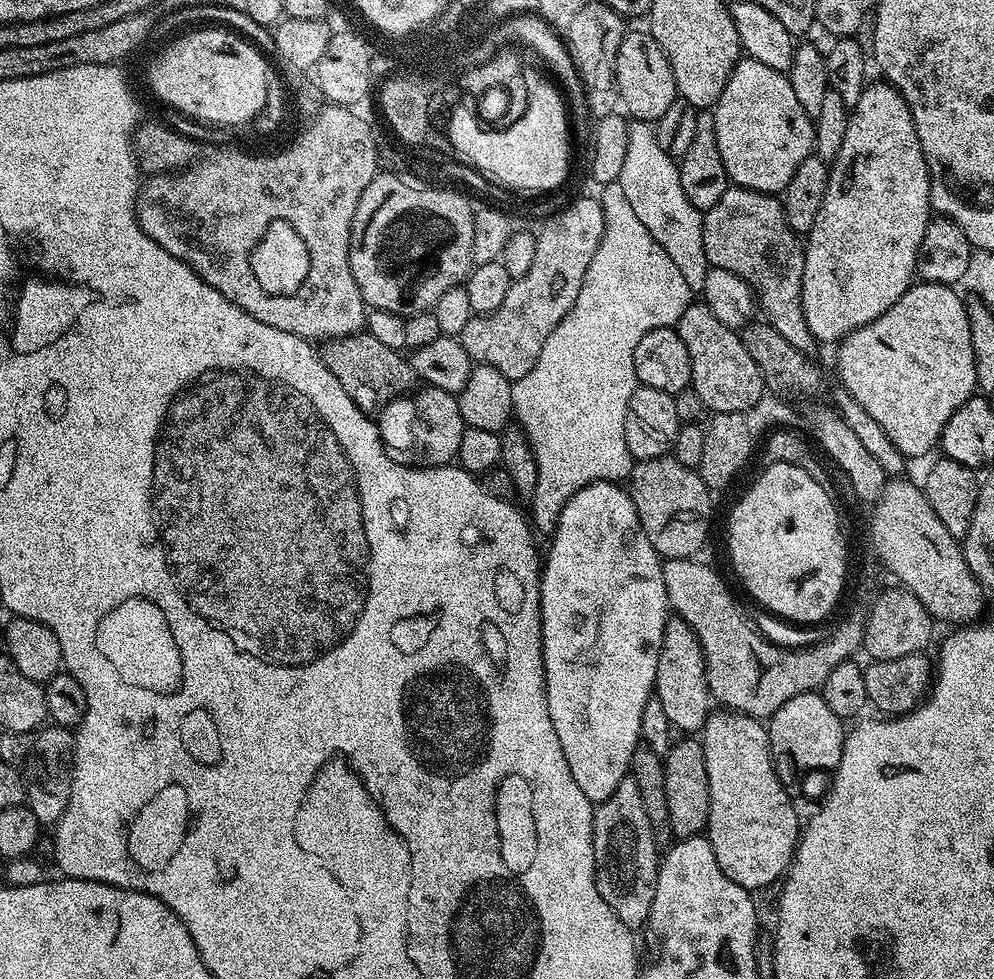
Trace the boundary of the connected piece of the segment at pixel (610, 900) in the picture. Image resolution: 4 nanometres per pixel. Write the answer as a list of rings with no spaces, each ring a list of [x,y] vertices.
[[[630,774],[618,782],[618,790],[614,790],[610,798],[595,805],[592,845],[598,894],[602,894],[606,906],[622,918],[625,926],[633,930],[643,929],[654,906],[654,890],[662,856],[659,851],[656,853],[658,841],[650,826],[650,818],[646,818],[646,806],[642,806],[638,782]]]

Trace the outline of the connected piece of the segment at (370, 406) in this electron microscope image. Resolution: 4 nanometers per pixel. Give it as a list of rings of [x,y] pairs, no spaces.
[[[366,330],[346,338],[327,341],[322,348],[326,370],[330,370],[334,378],[338,378],[342,390],[346,390],[346,394],[354,398],[357,406],[369,414],[379,413],[396,402],[392,400],[398,399],[403,392],[413,391],[412,383],[417,383],[417,374],[411,363],[400,356],[403,355],[397,349],[378,342],[378,338],[374,338]]]

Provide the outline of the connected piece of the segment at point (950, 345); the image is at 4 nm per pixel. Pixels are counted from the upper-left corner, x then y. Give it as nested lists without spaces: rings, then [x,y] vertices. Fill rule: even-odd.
[[[913,283],[912,287],[906,290],[906,294],[902,294],[902,298],[898,298],[898,302],[894,302],[894,306],[890,306],[890,310],[886,310],[886,314],[874,318],[874,322],[862,326],[858,330],[854,330],[838,344],[840,353],[836,356],[836,368],[840,371],[840,380],[844,383],[845,390],[852,395],[853,402],[884,431],[885,438],[904,456],[924,456],[932,447],[935,449],[940,443],[940,436],[944,433],[946,422],[950,422],[954,410],[958,410],[958,406],[966,403],[978,388],[974,370],[974,346],[970,346],[970,322],[966,318],[965,301],[960,300],[956,291],[955,287],[946,284]]]

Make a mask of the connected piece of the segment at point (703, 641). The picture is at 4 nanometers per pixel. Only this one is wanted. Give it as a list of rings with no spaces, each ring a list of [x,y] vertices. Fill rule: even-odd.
[[[700,558],[664,560],[663,565],[669,609],[694,630],[704,655],[708,694],[729,712],[771,718],[794,694],[823,689],[830,670],[861,651],[866,631],[863,619],[846,621],[829,640],[824,638],[808,647],[783,648],[757,631],[756,624],[750,616],[748,620],[732,597],[727,582]]]

